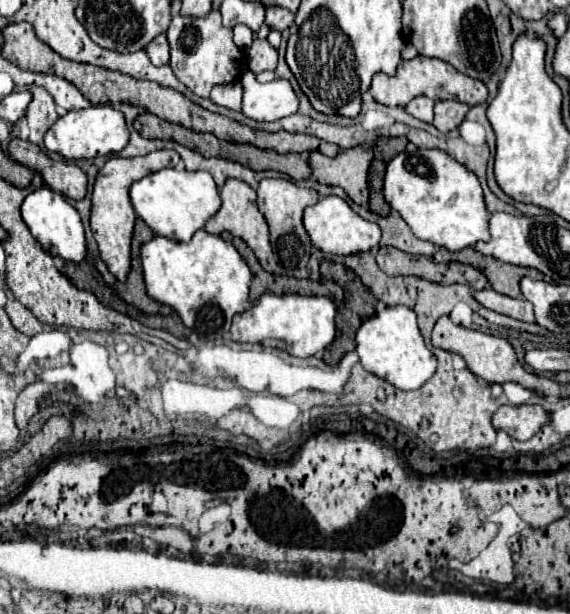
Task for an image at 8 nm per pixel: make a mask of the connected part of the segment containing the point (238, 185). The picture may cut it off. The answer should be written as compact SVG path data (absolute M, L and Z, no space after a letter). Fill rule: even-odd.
M230 178L230 180L226 180L226 184L220 190L220 198L222 198L222 206L206 222L204 230L210 232L210 234L222 234L226 230L232 236L240 236L254 250L254 254L256 254L258 262L262 264L262 268L268 270L268 272L276 272L278 270L278 262L276 262L276 256L274 256L272 246L270 246L270 240L268 240L268 224L266 224L266 218L262 216L262 212L258 210L258 204L256 204L256 192L246 182Z

